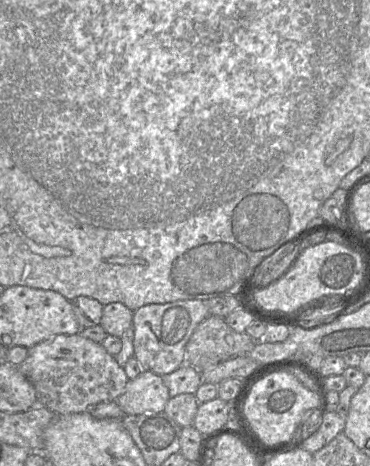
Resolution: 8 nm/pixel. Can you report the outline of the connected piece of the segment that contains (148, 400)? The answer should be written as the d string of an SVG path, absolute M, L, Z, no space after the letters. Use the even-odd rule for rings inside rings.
M143 371L135 379L128 380L115 400L123 415L139 415L146 412L162 412L170 399L162 376Z

